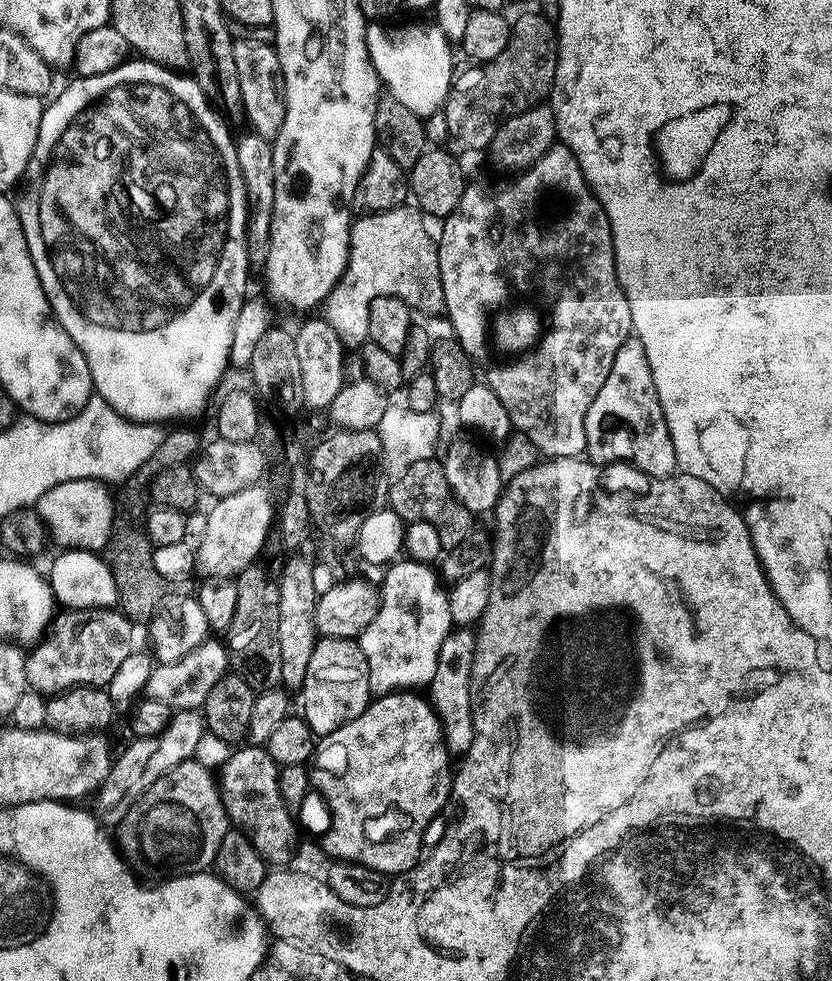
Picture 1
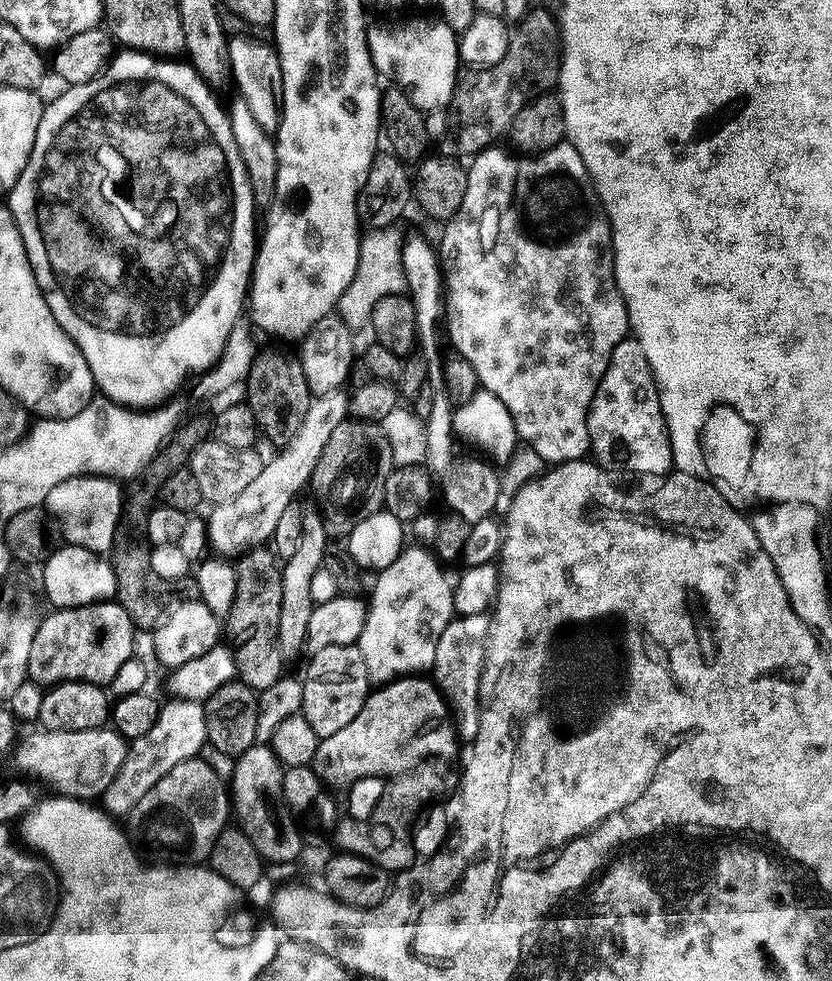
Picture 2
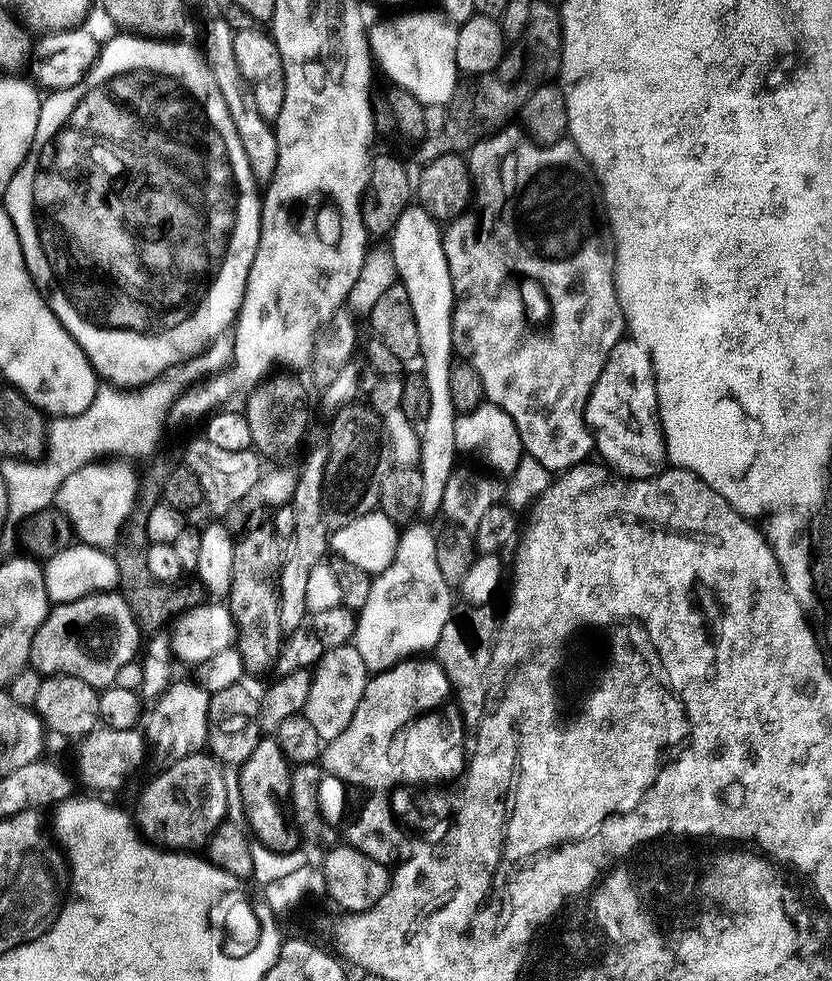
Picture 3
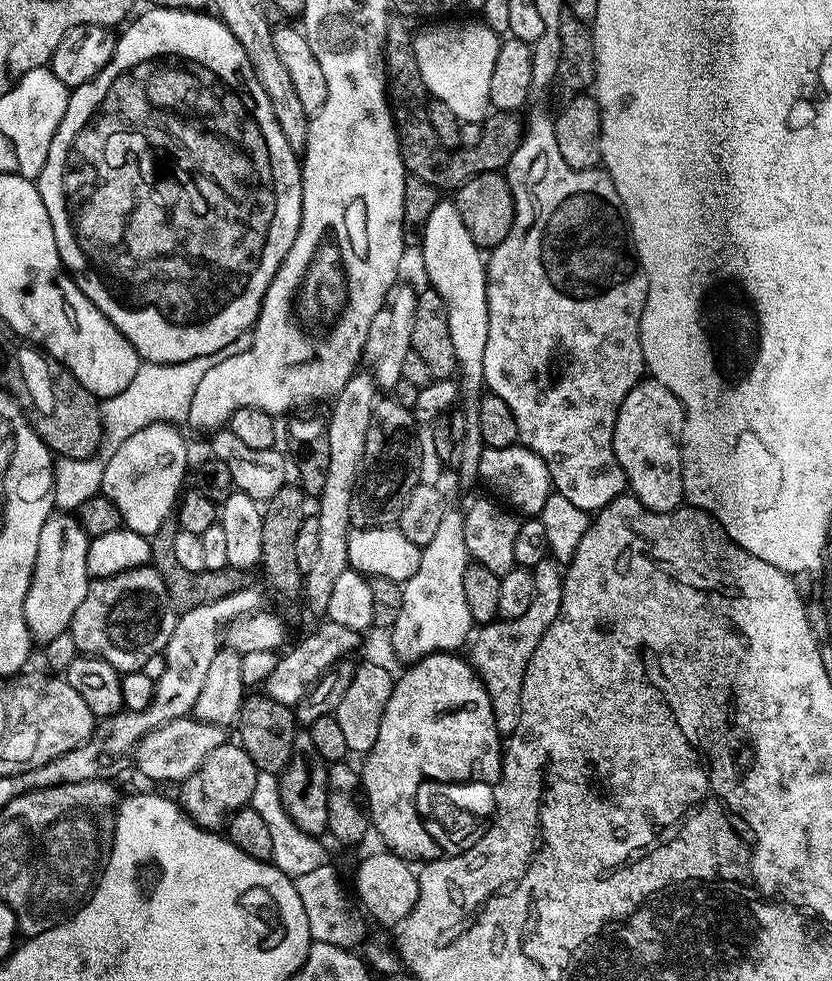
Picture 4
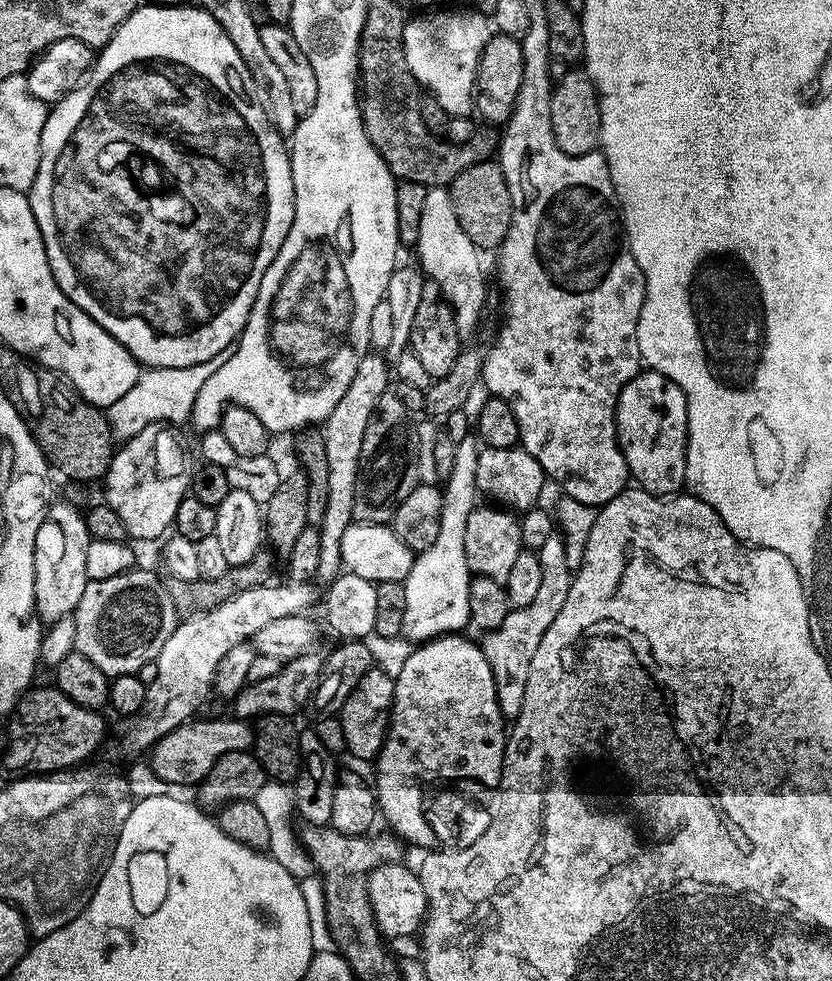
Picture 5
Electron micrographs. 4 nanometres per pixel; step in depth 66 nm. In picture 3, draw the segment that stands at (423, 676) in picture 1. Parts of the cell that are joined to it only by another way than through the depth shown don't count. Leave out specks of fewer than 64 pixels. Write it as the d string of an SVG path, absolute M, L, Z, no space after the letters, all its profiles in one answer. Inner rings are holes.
M408 526L399 533L399 544L397 546L396 556L393 558L393 562L387 569L381 572L373 579L370 586L370 594L366 598L366 606L362 606L358 609L358 615L356 619L356 629L354 635L354 643L358 654L362 654L362 662L366 662L369 673L375 674L378 672L385 672L387 668L393 668L395 664L399 664L401 660L407 660L409 658L419 657L427 650L435 649L438 638L442 638L442 626L446 626L448 620L453 619L454 612L452 612L452 596L454 600L454 592L450 589L450 582L443 577L442 570L439 569L438 562L436 561L436 536L434 532L428 528L412 528Z

